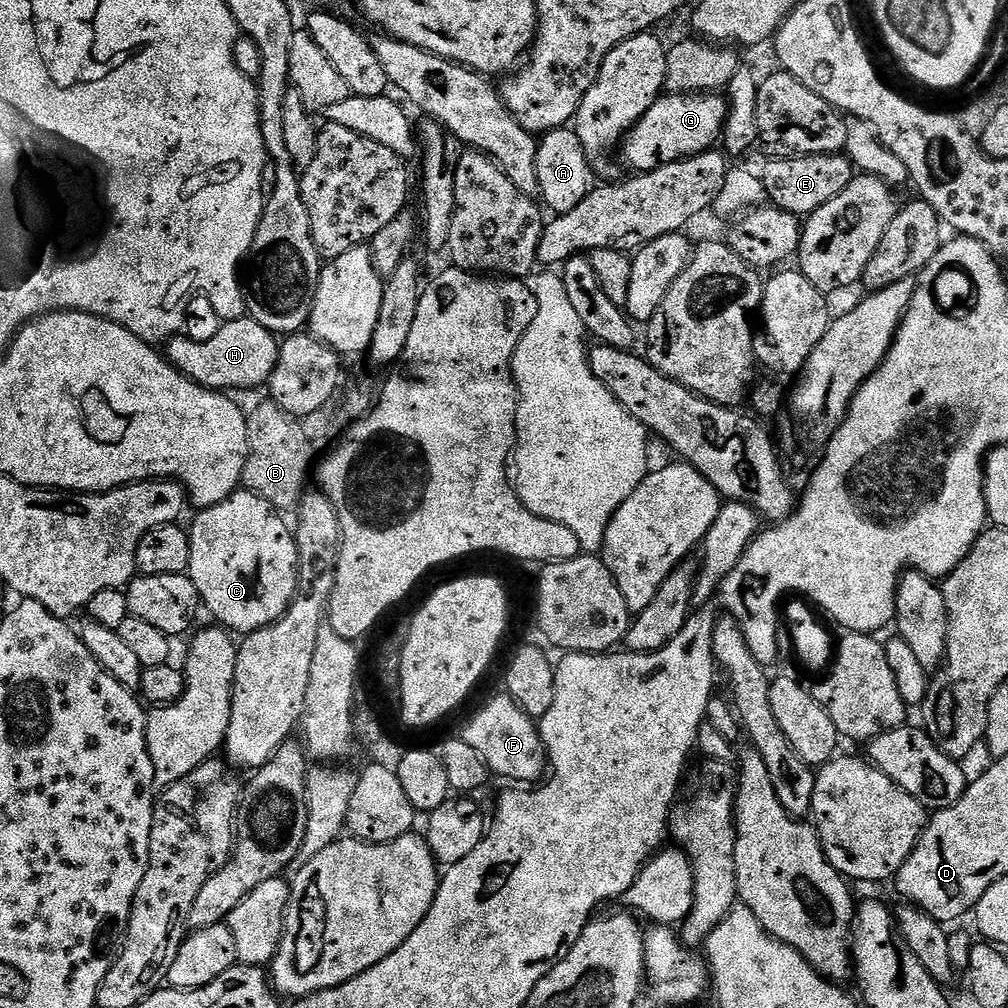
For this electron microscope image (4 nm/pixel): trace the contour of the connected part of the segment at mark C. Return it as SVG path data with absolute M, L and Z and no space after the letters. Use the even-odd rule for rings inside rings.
M237 490L232 495L226 497L222 502L218 502L209 508L201 508L195 513L196 521L193 522L192 528L188 532L188 541L190 542L190 562L188 563L188 570L186 575L194 582L194 586L200 595L201 605L213 616L217 625L223 626L229 633L247 634L250 632L257 632L266 626L270 626L273 622L280 619L288 607L292 605L292 600L296 597L298 585L296 579L298 578L298 546L296 545L296 537L293 529L283 520L281 513L272 505L268 504L261 498L255 496L253 492L247 490Z

